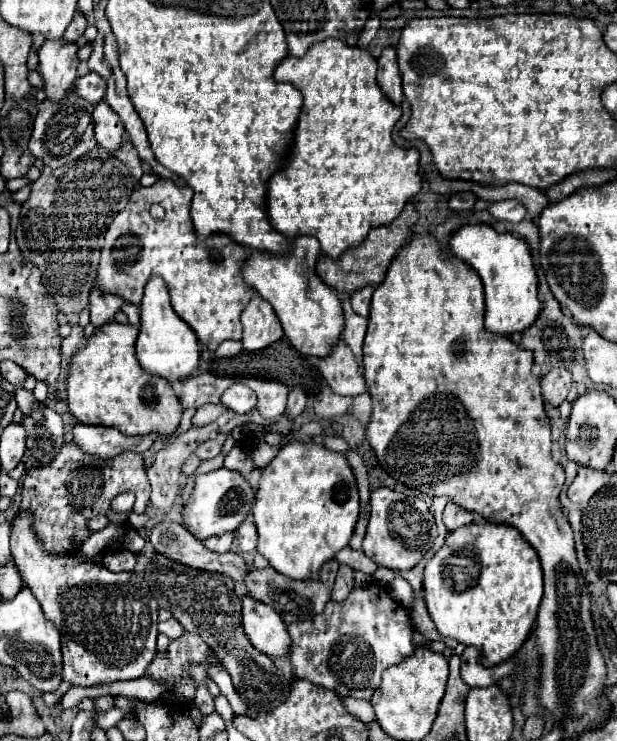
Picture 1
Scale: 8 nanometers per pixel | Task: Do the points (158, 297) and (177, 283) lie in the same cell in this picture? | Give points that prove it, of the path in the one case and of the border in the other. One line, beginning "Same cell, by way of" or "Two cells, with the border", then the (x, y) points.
Two cells, with the border (139, 306), (142, 302), (146, 283), (153, 276), (162, 278), (168, 286), (174, 311), (194, 330), (202, 346)

